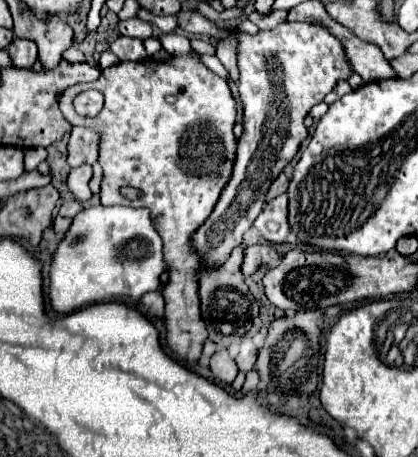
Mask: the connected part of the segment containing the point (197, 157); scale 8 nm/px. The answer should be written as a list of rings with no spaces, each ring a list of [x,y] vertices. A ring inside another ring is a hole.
[[[192,55],[170,57],[168,61],[122,61],[102,69],[100,79],[94,83],[78,83],[68,87],[60,97],[60,111],[72,125],[94,129],[100,137],[98,163],[104,171],[100,189],[102,205],[128,205],[150,209],[150,219],[154,221],[154,227],[164,241],[164,261],[168,265],[168,285],[162,291],[166,301],[166,345],[176,357],[184,359],[190,365],[196,365],[202,355],[202,347],[208,333],[200,315],[198,301],[196,271],[200,267],[200,261],[190,249],[190,235],[194,233],[194,229],[198,229],[198,225],[202,225],[202,221],[206,221],[210,209],[214,209],[214,201],[218,201],[218,193],[222,191],[222,185],[226,185],[234,161],[236,137],[232,133],[232,127],[236,121],[236,103],[232,99],[226,79],[218,77]],[[86,87],[98,89],[104,95],[104,109],[96,117],[80,117],[72,107],[74,97]],[[126,185],[140,189],[142,197],[138,201],[126,201],[120,195],[120,187]]]

